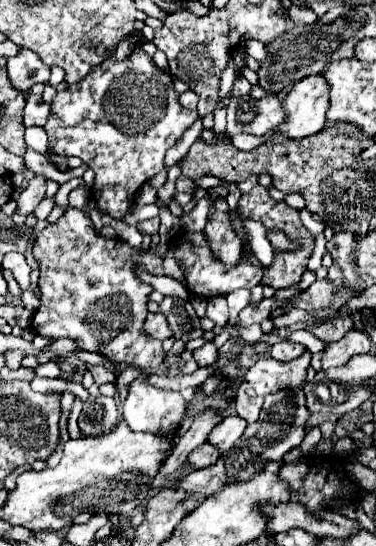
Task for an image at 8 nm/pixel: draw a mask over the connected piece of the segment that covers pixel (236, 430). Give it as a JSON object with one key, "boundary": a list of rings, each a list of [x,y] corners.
{"boundary":[[[227,416],[223,418],[221,424],[217,424],[211,434],[207,436],[207,442],[217,446],[219,452],[227,452],[235,440],[239,440],[243,436],[243,430],[245,430],[247,422],[239,416]]]}

